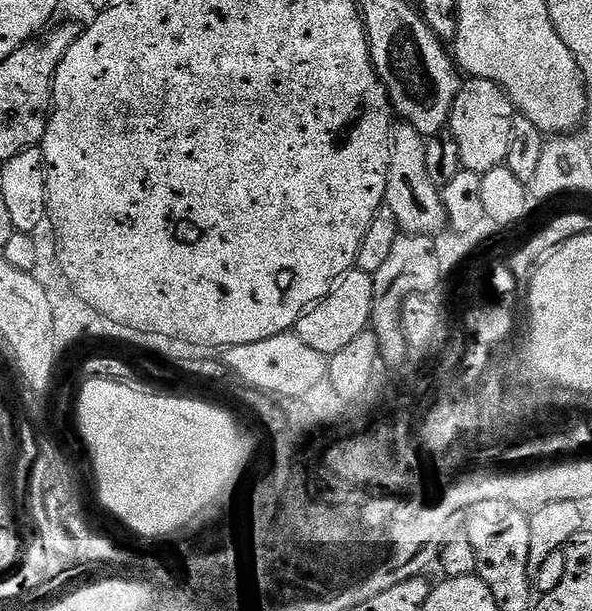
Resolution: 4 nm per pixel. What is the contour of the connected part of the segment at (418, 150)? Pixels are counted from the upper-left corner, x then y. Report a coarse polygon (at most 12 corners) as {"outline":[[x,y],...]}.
{"outline":[[392,126],[385,205],[402,234],[447,225],[426,134]]}

